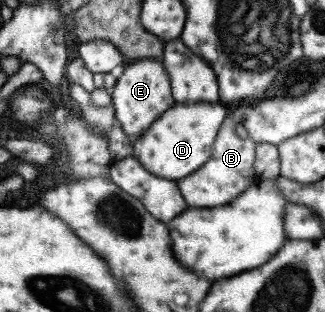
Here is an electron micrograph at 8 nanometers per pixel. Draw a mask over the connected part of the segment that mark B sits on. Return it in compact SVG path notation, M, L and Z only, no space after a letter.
M227 114L216 133L211 154L206 162L178 182L180 195L186 200L187 206L196 206L196 208L226 205L237 198L238 194L241 194L247 187L258 184L260 178L252 167L254 158L255 142L250 137L240 138L236 135L236 121L230 117L230 114Z

